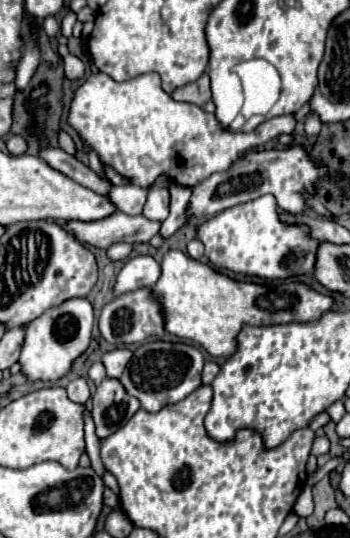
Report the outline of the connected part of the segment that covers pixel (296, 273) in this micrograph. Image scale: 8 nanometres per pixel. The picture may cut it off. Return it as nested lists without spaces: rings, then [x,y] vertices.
[[[272,195],[238,203],[204,221],[198,229],[198,239],[204,243],[206,257],[214,267],[264,281],[312,275],[316,269],[316,253],[322,243],[310,235],[308,225],[280,221],[278,205]]]

